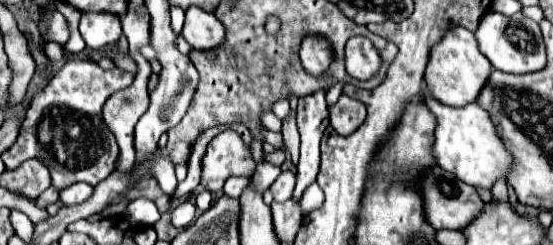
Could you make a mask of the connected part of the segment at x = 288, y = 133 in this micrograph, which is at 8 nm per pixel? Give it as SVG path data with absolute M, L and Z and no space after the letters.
M291 110L289 116L283 120L282 136L284 147L291 155L291 161L294 165L299 161L300 135L296 123L296 111Z

